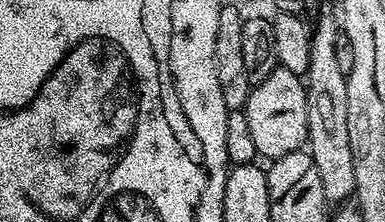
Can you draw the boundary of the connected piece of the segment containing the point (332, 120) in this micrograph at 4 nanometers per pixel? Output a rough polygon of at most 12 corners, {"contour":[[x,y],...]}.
{"contour":[[312,24],[308,151],[324,198],[356,190],[340,24]]}

